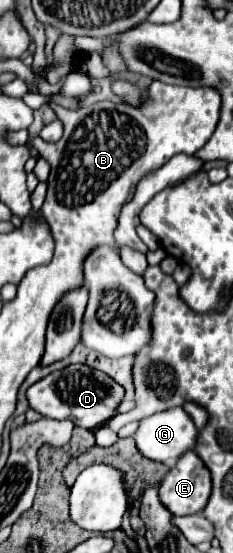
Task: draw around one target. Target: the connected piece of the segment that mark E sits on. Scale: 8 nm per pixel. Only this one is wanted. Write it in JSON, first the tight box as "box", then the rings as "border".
{"box":[159,450,211,516],"border":[[[187,450],[183,458],[165,474],[159,498],[173,516],[189,516],[203,510],[211,494],[211,474],[201,458]]]}

